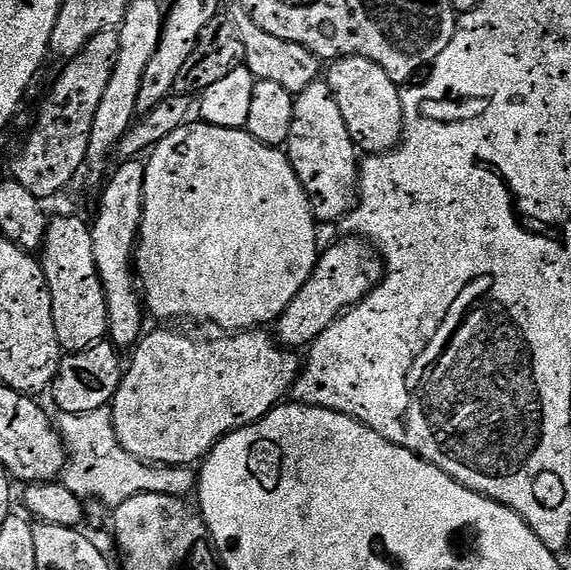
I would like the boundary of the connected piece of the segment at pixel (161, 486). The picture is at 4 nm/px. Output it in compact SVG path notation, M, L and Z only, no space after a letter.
M108 407L80 414L60 413L57 418L59 434L67 446L67 466L61 481L69 492L84 500L98 500L104 507L114 508L125 504L133 496L164 494L174 498L190 495L197 486L197 474L190 466L160 466L142 462L121 446L113 426L113 416Z

